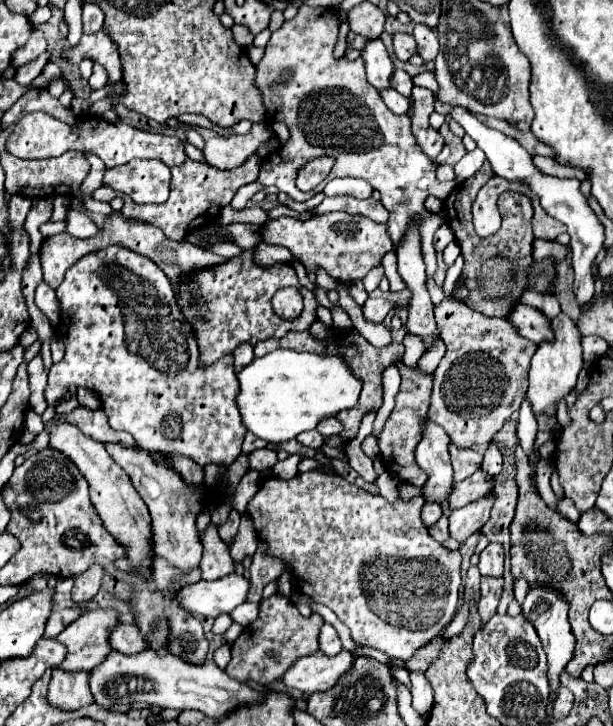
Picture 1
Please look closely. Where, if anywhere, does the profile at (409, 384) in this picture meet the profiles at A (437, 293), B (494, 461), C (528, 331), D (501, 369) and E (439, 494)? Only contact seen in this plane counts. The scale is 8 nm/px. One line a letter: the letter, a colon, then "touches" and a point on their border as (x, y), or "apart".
A: apart
B: apart
C: apart
D: touches (430, 395)
E: touches (415, 452)

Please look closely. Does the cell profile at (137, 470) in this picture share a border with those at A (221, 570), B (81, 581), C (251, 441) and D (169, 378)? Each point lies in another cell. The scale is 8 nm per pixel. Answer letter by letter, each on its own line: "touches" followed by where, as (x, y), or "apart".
A: touches (200, 551)
B: apart
C: apart
D: touches (144, 449)

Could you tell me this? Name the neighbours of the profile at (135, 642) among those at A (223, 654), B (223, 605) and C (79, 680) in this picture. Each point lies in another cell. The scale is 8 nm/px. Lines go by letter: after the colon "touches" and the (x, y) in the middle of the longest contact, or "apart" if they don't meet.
A: apart
B: apart
C: apart

